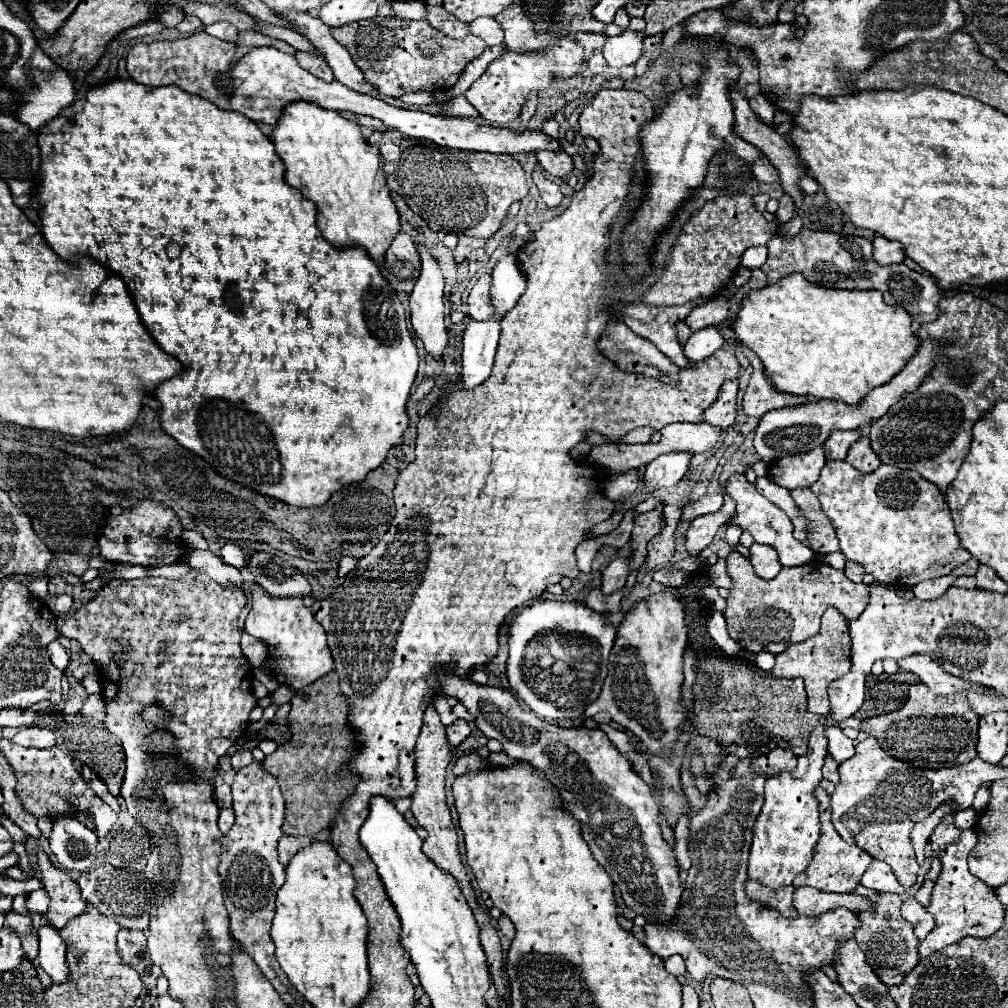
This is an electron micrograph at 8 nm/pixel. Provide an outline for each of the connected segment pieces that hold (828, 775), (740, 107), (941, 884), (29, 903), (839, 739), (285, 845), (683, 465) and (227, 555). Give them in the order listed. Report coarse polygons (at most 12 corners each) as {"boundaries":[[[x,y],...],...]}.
{"boundaries":[[[831,757],[825,759],[823,777],[831,783],[839,783],[837,765]],[[731,89],[735,133],[777,167],[783,191],[801,205],[805,175],[795,149],[773,125],[755,119]],[[973,829],[941,853],[927,911],[927,957],[963,937],[991,937],[1005,909],[971,875]],[[31,891],[25,909],[43,915],[47,911],[47,893]],[[827,727],[827,753],[837,763],[855,753],[839,727]],[[285,837],[279,841],[279,861],[287,865],[303,847],[309,837]],[[691,453],[659,455],[645,467],[647,493],[677,485]],[[235,543],[223,547],[227,565],[245,569],[247,557]]]}

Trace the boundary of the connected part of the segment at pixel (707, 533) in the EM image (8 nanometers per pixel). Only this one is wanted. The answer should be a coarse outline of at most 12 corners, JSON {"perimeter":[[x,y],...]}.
{"perimeter":[[725,495],[721,511],[697,517],[687,531],[685,547],[703,551],[717,529],[735,513],[735,501]]}

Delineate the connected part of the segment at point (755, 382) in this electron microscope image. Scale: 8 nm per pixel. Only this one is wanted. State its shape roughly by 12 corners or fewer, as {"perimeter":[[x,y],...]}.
{"perimeter":[[745,345],[755,369],[743,397],[745,415],[763,417],[771,409],[793,407],[809,397],[775,391],[763,377],[759,357]]}

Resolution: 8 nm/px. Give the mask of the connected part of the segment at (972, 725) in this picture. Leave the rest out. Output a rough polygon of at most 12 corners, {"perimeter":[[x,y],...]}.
{"perimeter":[[911,685],[899,709],[861,721],[919,769],[975,759],[965,693]]}

